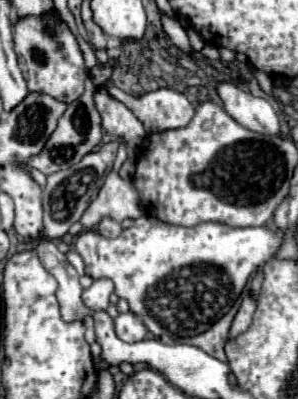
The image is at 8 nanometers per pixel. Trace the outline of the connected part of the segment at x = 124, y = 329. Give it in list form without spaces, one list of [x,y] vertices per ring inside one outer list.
[[[121,313],[115,319],[115,327],[117,327],[117,335],[121,335],[121,339],[133,343],[133,341],[141,341],[147,337],[147,327],[143,325],[143,321],[133,313]]]

